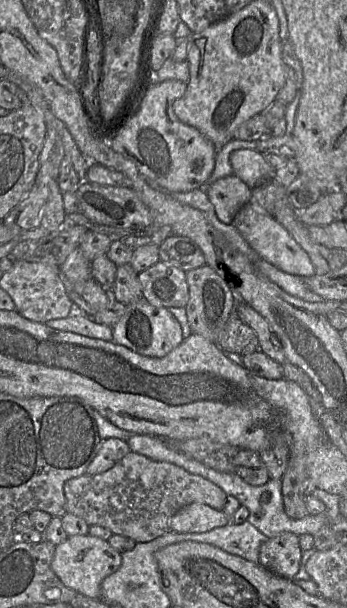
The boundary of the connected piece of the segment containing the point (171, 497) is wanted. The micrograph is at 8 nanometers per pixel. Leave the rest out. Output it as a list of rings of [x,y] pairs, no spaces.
[[[133,451],[103,473],[84,474],[68,480],[64,495],[69,513],[84,519],[90,526],[105,527],[137,543],[149,542],[168,533],[171,517],[184,506],[201,503],[223,511],[227,499],[227,494],[211,481]]]

